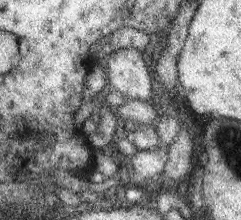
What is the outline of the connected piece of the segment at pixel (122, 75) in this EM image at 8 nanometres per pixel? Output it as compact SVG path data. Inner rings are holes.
M122 48L110 53L106 69L112 91L122 93L129 101L150 99L151 78L139 51Z

